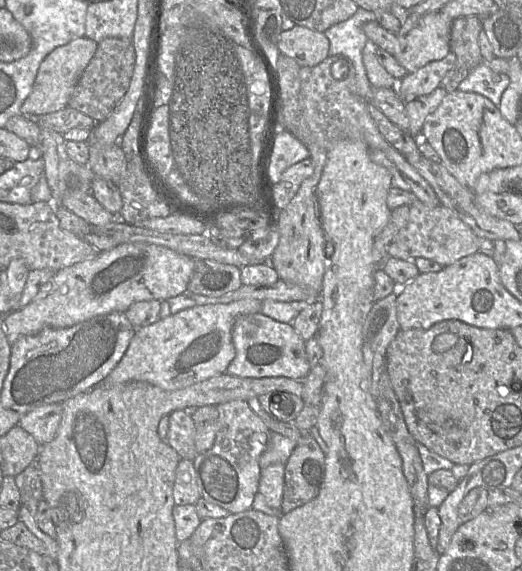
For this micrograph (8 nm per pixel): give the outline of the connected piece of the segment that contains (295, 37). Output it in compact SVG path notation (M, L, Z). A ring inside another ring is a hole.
M295 25L292 29L280 33L276 47L278 53L294 59L300 67L315 66L329 56L330 41L324 32Z

